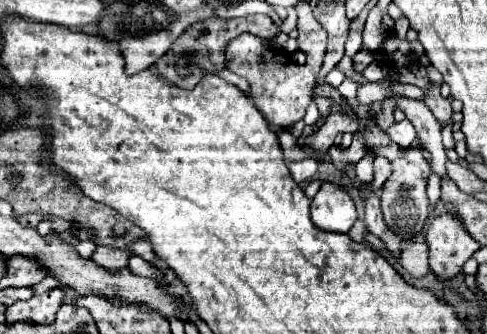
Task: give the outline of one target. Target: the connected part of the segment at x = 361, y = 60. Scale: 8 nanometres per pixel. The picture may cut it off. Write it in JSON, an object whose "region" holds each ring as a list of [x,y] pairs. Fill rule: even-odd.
{"region":[[[361,46],[359,52],[353,56],[353,66],[355,66],[355,72],[363,74],[363,70],[373,62],[373,52],[367,48],[367,46]]]}

